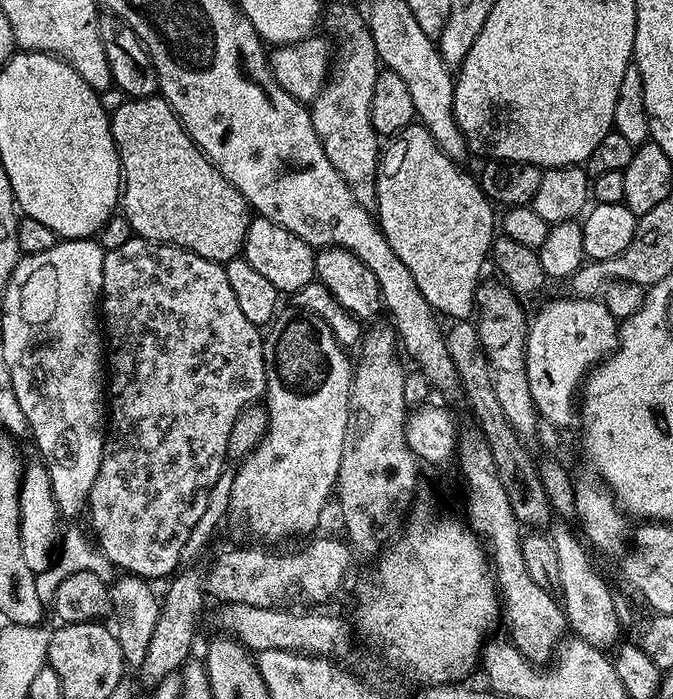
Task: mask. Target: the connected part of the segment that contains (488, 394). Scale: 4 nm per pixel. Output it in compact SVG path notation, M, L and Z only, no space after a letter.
M471 319L457 320L447 325L444 337L446 348L450 350L450 358L454 358L456 379L459 387L464 387L464 396L476 415L478 430L490 446L498 470L499 481L510 498L511 510L519 523L534 530L545 529L553 519L553 511L549 498L542 486L540 471L534 458L525 449L524 442L510 426L509 419L499 405L496 386L492 381L492 369L488 365L488 356L482 350L480 339L476 333L476 325Z

